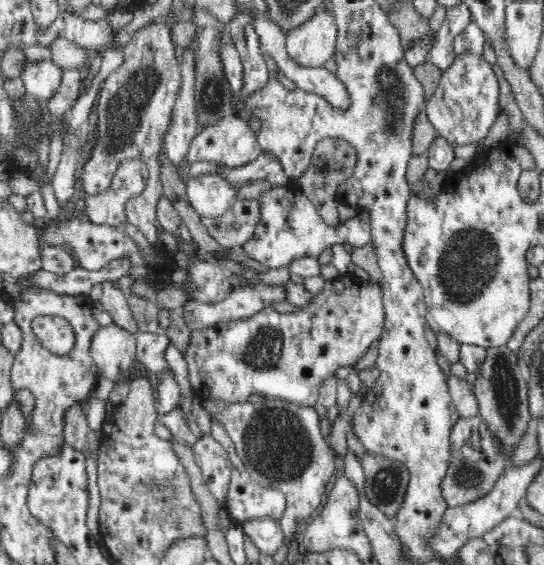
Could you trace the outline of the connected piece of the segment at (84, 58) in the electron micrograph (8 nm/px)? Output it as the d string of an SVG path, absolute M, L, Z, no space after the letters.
M60 36L54 38L54 42L51 42L49 49L51 50L51 60L61 69L82 70L86 66L86 62L97 54L96 49L85 49Z

